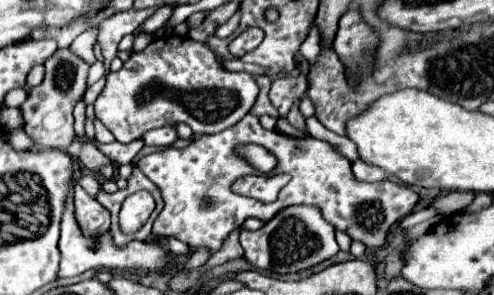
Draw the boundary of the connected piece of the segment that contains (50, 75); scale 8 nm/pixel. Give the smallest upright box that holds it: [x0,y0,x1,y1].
[19,49,89,151]

